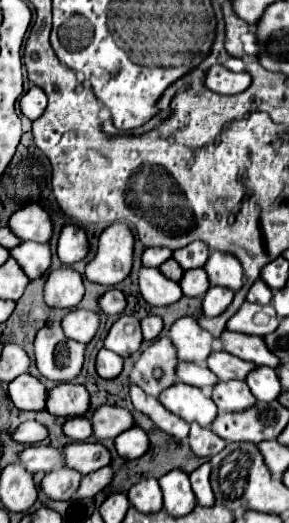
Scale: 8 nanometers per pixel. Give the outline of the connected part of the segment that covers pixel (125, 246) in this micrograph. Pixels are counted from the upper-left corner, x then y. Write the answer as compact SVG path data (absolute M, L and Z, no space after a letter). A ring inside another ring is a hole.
M115 222L99 234L95 256L87 262L85 276L91 282L113 286L121 282L133 262L133 234L127 224Z

